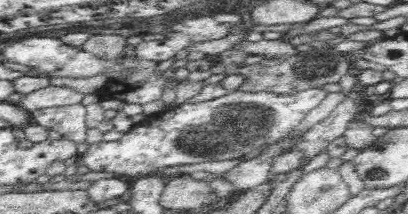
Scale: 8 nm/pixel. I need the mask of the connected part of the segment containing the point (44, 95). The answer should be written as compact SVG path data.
M50 85L36 92L25 95L19 102L28 112L48 108L48 106L68 106L82 102L85 94L78 92L76 86L64 87Z

